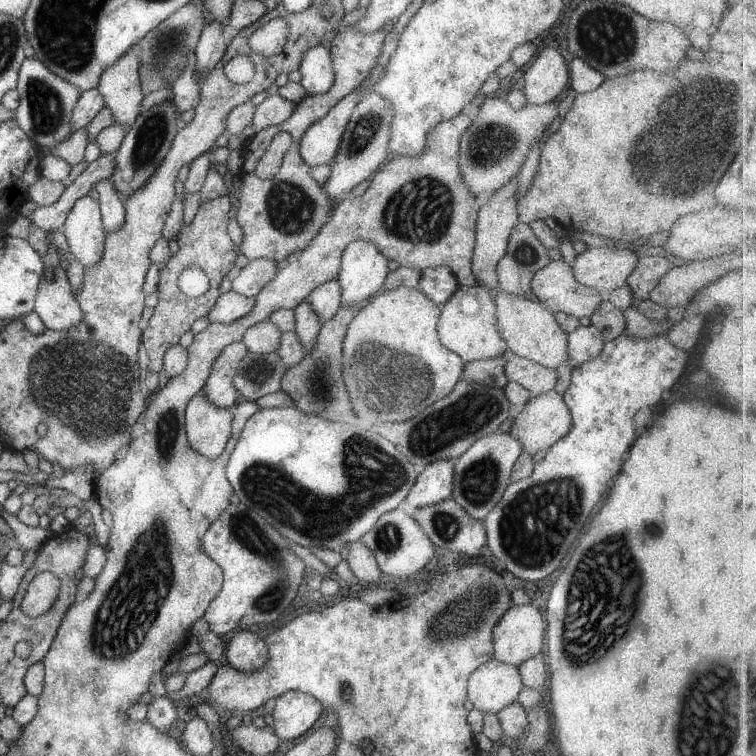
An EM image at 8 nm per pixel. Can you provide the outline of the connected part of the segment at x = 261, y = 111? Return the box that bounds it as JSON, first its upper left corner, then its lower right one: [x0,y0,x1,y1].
[251,94,295,132]

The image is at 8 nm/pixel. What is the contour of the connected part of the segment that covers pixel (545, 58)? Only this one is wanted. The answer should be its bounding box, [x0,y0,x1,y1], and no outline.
[522,48,568,105]

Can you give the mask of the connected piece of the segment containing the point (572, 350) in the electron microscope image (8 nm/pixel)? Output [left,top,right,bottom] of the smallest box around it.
[566,321,605,365]

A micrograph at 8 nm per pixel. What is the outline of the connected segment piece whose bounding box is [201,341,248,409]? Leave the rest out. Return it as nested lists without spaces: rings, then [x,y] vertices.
[[[241,342],[225,345],[219,356],[211,363],[211,368],[201,392],[211,404],[219,408],[231,408],[236,404],[237,389],[233,386],[237,365],[248,350]]]

